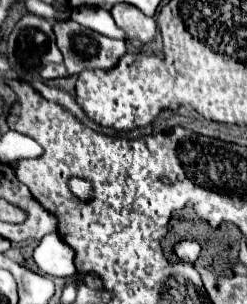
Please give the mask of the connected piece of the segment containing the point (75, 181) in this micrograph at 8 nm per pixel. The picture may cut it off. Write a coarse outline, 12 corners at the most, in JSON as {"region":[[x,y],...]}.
{"region":[[71,178],[68,186],[74,196],[89,200],[91,186],[80,178]]}

